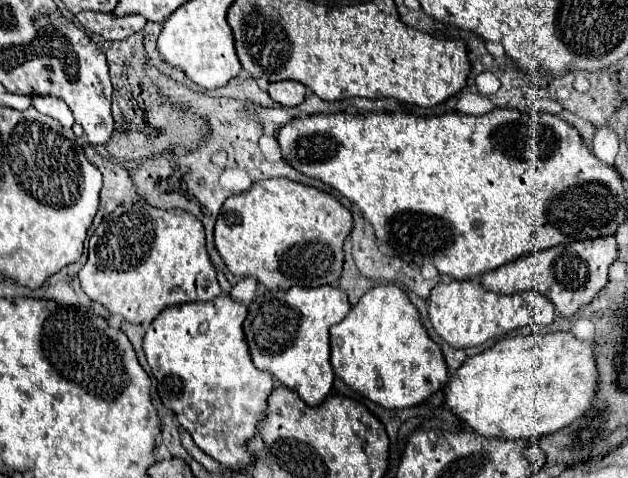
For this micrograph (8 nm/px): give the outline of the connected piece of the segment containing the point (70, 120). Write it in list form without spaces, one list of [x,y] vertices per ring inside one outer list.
[[[36,95],[32,105],[40,113],[44,113],[48,117],[54,117],[56,121],[60,121],[64,127],[72,127],[74,125],[74,115],[72,115],[70,107],[62,99],[56,99],[56,97],[50,97],[50,95]]]

